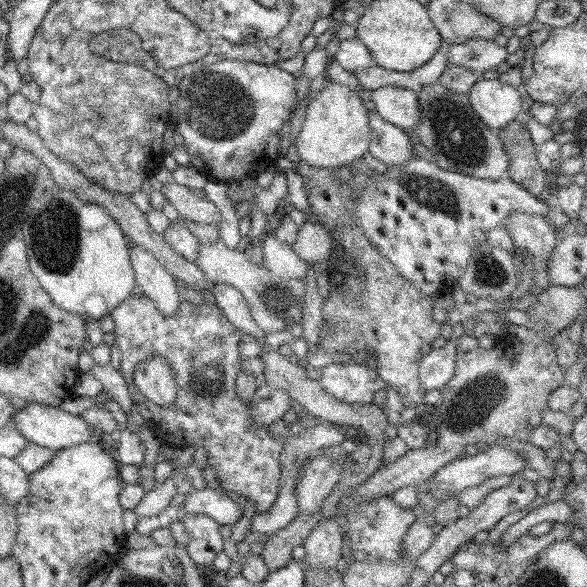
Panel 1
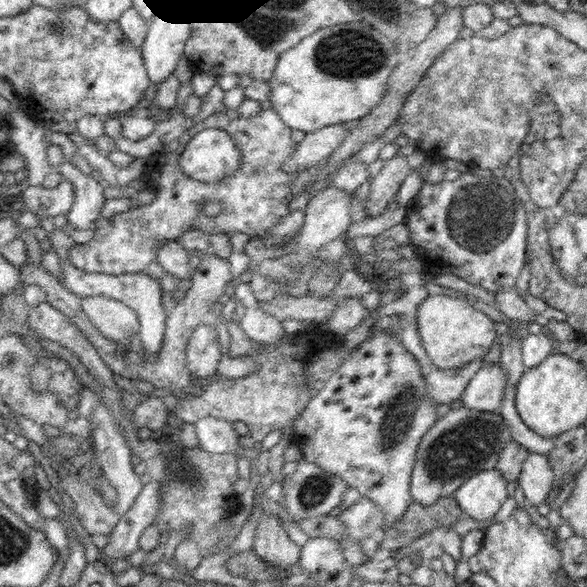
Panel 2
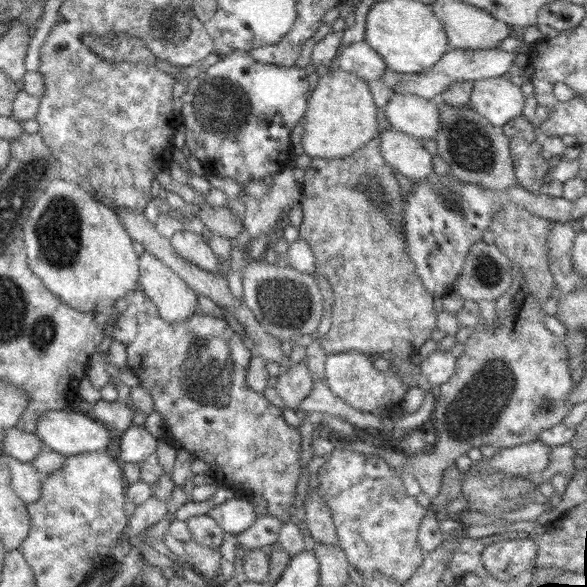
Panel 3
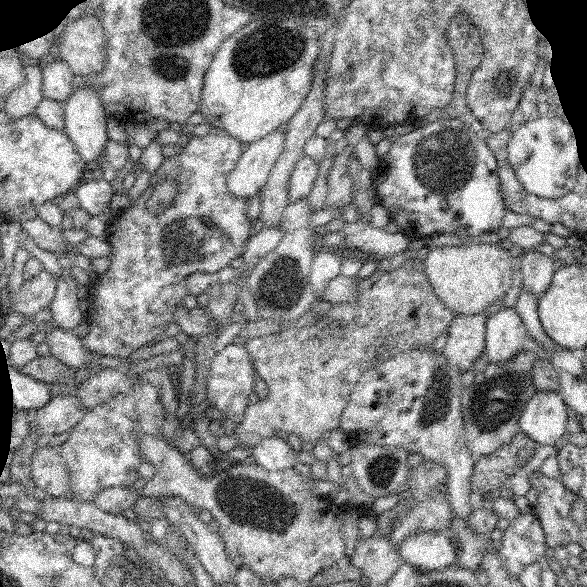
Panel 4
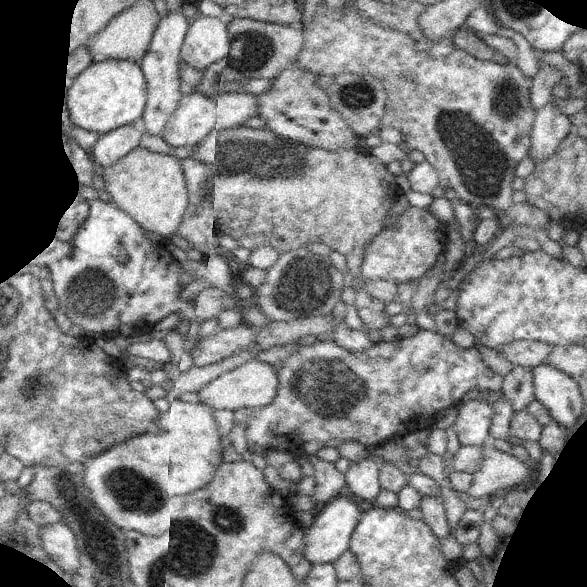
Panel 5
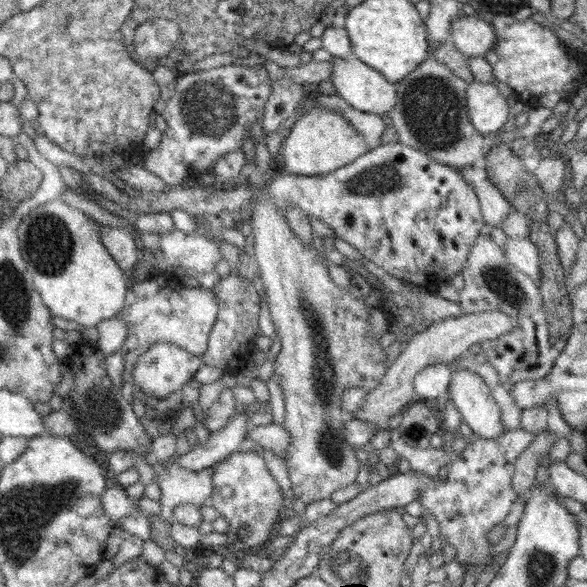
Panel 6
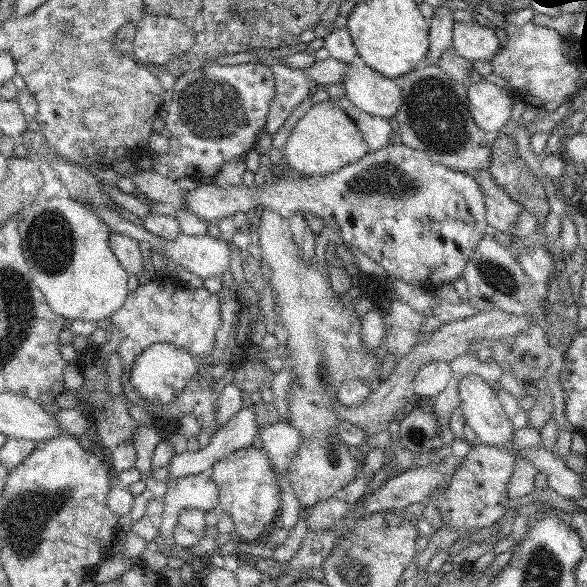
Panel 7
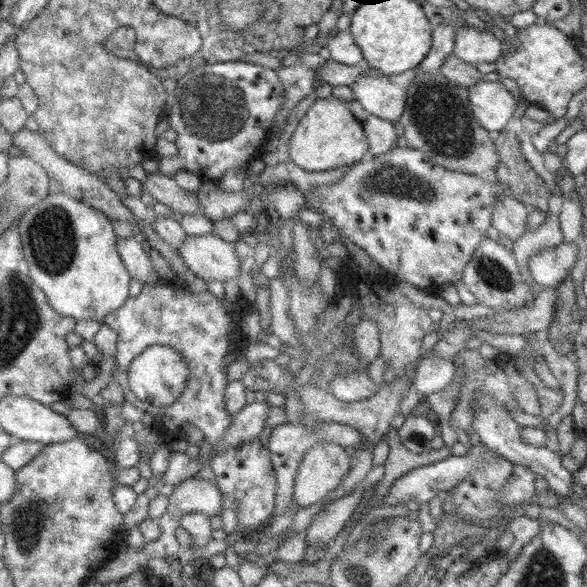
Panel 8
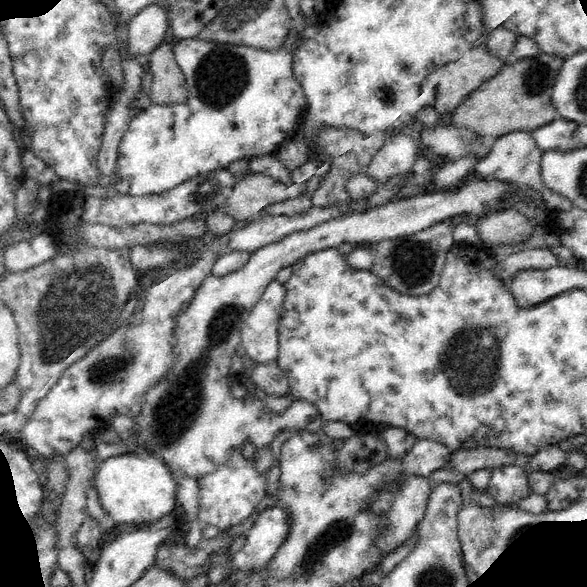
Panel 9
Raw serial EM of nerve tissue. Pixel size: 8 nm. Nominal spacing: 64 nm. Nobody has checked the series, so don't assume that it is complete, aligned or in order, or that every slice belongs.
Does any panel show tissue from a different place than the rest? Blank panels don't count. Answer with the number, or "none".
9

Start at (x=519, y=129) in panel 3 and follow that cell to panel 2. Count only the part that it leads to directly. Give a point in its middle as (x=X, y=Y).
(x=418, y=519)

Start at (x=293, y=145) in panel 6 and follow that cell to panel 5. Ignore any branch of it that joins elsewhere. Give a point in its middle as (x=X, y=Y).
(x=150, y=188)

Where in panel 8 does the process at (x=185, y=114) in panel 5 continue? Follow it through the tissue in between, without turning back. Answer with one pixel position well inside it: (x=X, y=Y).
(x=376, y=94)

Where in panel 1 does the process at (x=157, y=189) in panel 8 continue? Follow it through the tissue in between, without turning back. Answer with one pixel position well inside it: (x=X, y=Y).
(x=190, y=205)

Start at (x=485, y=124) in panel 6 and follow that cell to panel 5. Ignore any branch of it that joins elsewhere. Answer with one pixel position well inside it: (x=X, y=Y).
(x=206, y=43)

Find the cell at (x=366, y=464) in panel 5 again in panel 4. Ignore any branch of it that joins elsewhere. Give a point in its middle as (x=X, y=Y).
(x=92, y=196)

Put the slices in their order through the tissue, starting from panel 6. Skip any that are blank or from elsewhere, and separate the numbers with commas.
6, 7, 8, 2, 1, 4, 3, 5

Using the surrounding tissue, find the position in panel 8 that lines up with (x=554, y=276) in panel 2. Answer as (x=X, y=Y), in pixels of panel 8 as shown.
(x=275, y=33)

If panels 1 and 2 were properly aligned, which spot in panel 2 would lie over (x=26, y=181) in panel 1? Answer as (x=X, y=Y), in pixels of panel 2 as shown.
(x=407, y=26)

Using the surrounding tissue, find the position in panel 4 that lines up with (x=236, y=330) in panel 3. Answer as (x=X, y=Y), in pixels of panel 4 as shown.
(x=239, y=252)

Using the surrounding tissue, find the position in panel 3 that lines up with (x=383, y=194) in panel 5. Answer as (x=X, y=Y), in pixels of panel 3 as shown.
(x=407, y=337)

